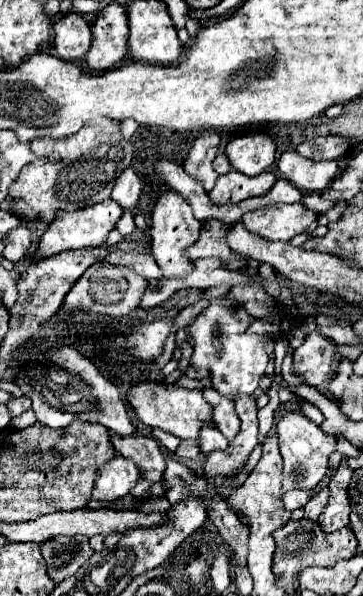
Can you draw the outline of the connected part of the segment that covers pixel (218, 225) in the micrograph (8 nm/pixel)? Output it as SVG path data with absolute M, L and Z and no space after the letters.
M213 219L213 223L209 223L207 231L201 233L201 239L197 239L197 243L193 243L191 247L187 247L185 255L195 259L205 259L205 257L217 257L223 259L225 267L229 271L245 265L245 261L239 261L235 253L231 253L231 249L227 247L225 241L225 231L227 231L227 223Z

